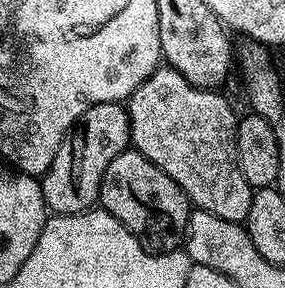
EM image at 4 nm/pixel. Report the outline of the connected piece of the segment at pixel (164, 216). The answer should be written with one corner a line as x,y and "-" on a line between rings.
134,148
121,151
113,164
105,168
98,205
155,252
176,249
184,241
187,221
193,209
183,189

